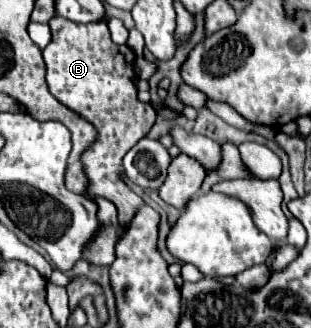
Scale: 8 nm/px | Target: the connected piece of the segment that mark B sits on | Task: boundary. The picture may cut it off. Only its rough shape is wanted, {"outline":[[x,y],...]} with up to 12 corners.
{"outline":[[105,18],[49,20],[49,92],[97,130],[85,196],[131,222],[121,158],[155,122]]}

